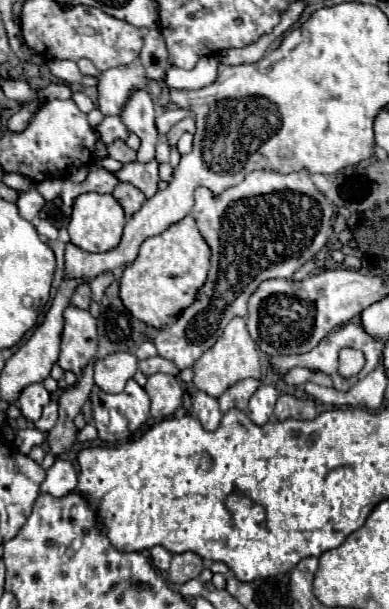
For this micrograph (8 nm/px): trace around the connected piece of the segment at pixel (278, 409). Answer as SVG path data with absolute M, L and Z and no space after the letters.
M284 393L278 397L276 407L274 407L274 417L284 421L284 419L314 419L316 417L316 403L314 399L298 399L290 393Z

